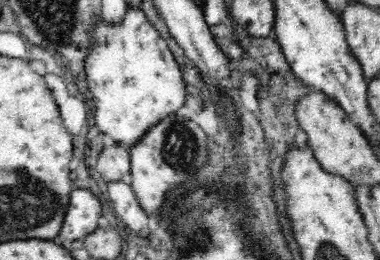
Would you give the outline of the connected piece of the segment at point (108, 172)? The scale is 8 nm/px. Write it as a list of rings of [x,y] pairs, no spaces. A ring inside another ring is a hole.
[[[115,143],[111,148],[105,148],[99,154],[96,171],[106,182],[123,181],[131,185],[131,165],[129,148],[123,143]]]

